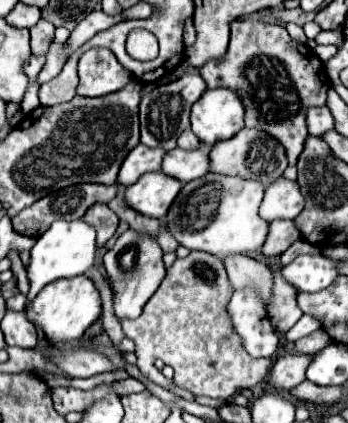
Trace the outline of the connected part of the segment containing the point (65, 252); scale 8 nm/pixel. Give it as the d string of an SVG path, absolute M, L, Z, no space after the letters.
M57 220L51 224L51 228L37 238L37 244L31 250L31 264L27 268L27 276L31 282L31 290L27 294L27 303L37 296L37 292L47 286L53 280L69 278L85 274L95 264L97 254L97 232L93 226L89 226L85 220Z

